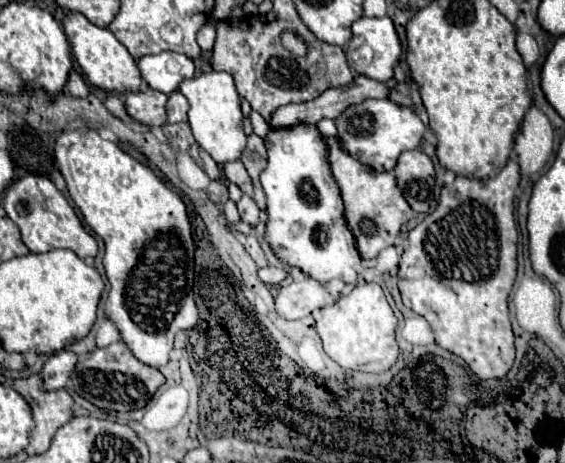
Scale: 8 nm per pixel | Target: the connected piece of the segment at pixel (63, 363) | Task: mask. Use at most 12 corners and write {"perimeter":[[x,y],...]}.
{"perimeter":[[57,351],[43,365],[43,389],[63,389],[77,355]]}

